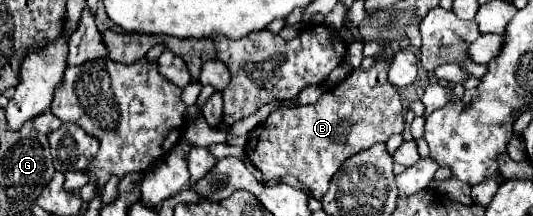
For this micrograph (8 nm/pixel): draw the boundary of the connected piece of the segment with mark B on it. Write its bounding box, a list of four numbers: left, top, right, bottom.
[245,50,403,198]

